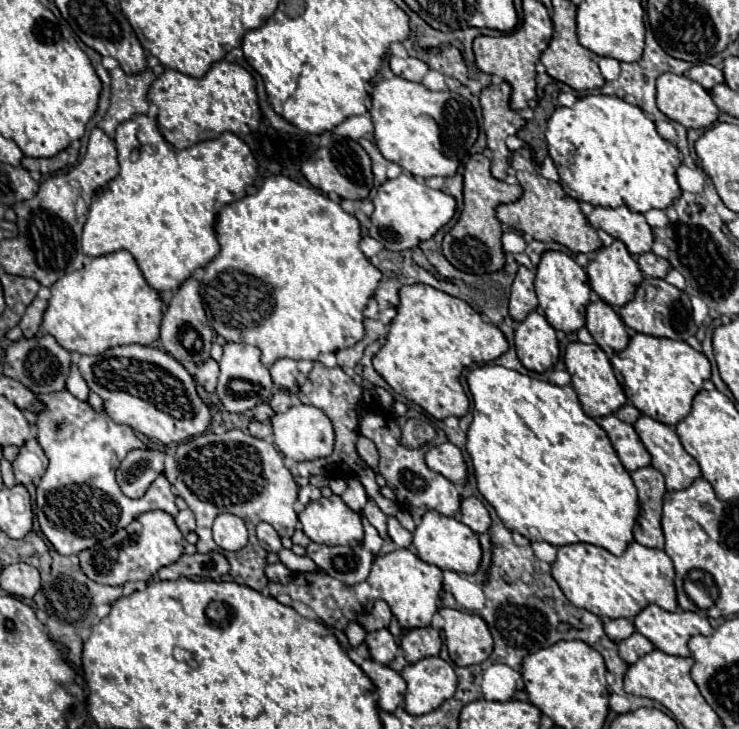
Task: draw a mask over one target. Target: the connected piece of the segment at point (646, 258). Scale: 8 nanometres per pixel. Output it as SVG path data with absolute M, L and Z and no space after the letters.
M641 253L639 259L637 259L637 263L639 263L639 267L641 267L641 271L645 275L659 277L659 279L663 279L667 275L669 267L671 267L667 259L661 259L661 257L653 255L653 253Z

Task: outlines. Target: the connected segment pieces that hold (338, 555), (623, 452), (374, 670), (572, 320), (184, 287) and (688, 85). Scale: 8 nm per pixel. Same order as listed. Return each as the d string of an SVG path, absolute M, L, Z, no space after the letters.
M367 519L363 523L363 529L365 529L365 537L357 547L347 547L347 545L327 547L327 545L309 543L307 555L317 563L319 569L323 569L333 579L339 579L345 587L363 583L371 571L375 557L381 553L385 543L379 537L377 529Z
M615 415L599 417L597 423L611 439L613 449L617 451L617 455L627 471L635 471L635 469L651 465L651 457L649 457L647 449L643 447L641 439L637 437L633 425L617 419Z
M365 659L361 669L373 681L379 709L393 713L403 703L403 695L407 689L403 677L399 673L395 673L393 669L389 669L387 665L381 665L373 659Z
M545 251L545 255L541 255L535 275L535 293L539 299L539 309L545 313L553 329L573 333L585 327L585 309L591 301L591 287L585 269L579 267L567 253Z
M195 277L185 279L185 283L181 283L179 291L173 295L167 313L163 315L163 325L161 325L161 341L167 353L171 353L179 363L183 363L185 367L193 367L203 363L205 359L209 359L209 349L213 343L215 331L207 325L207 315L201 303L201 295L199 295L199 281Z
M675 73L657 77L657 107L671 121L679 121L689 129L707 129L719 117L709 91L689 77L677 79Z

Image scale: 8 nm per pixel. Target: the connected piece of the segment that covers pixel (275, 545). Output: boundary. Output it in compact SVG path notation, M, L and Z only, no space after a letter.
M259 523L257 525L257 539L259 539L261 547L267 549L269 553L277 553L281 549L281 539L269 523Z

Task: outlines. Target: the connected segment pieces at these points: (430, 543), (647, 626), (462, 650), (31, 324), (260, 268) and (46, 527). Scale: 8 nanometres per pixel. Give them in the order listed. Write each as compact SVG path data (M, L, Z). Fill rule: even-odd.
M427 511L413 531L413 545L417 549L417 555L425 561L431 563L439 569L449 569L457 573L475 573L481 561L481 547L479 539L469 527L465 527L459 519L455 517L445 517L437 511Z
M647 605L633 619L635 629L647 637L659 651L677 657L689 657L687 641L693 635L711 635L713 627L707 617L691 611L663 611L657 605Z
M441 607L445 619L443 633L449 649L449 657L455 665L479 665L493 651L493 639L485 621L475 613L463 613L457 609Z
M35 297L33 303L27 307L25 315L23 315L21 321L19 321L19 327L21 327L21 331L23 331L23 335L25 335L27 339L31 339L31 337L37 335L37 331L39 331L39 327L41 327L41 319L43 319L45 309L47 309L47 301L43 301L43 299L39 299L39 297Z
M271 175L271 177L267 177L263 181L263 185L259 187L259 191L255 195L249 195L249 197L243 197L239 201L233 201L229 205L225 205L219 211L215 231L217 231L217 241L221 245L221 251L219 251L219 255L215 259L211 259L207 263L201 287L203 287L203 299L205 299L205 303L209 307L209 313L211 313L211 327L219 335L223 335L227 341L249 343L249 345L259 347L261 363L265 367L273 365L277 359L283 359L283 357L291 357L295 361L299 361L299 359L317 361L319 355L323 355L323 353L335 353L339 349L353 347L357 341L361 341L361 337L365 335L365 331L363 331L363 309L367 307L373 291L377 289L381 273L371 265L371 261L359 249L359 239L361 239L359 221L353 215L345 213L339 207L339 203L331 201L329 197L325 197L319 191L315 191L313 187L305 187L305 185L295 183L289 177Z
M69 391L37 395L37 401L43 405L41 411L35 411L37 441L49 459L49 467L37 485L37 519L43 535L57 553L77 555L127 527L145 511L161 509L173 517L179 513L165 475L155 479L141 499L131 499L121 493L115 481L117 445L123 443L123 455L131 449L145 447L131 427L117 425L107 413L93 411L89 403L75 399ZM57 425L61 425L61 429L57 429Z

